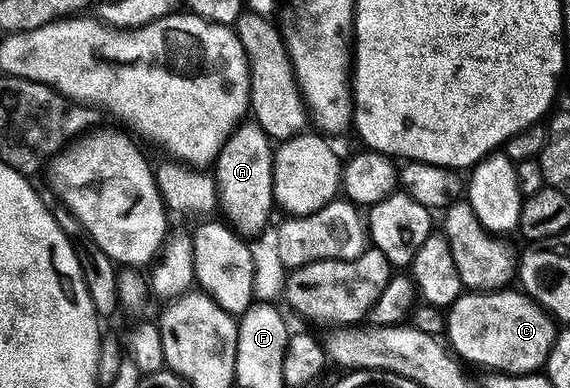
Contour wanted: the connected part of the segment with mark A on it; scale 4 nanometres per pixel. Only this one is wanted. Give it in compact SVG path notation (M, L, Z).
M254 121L241 122L222 145L214 160L218 203L228 214L227 220L244 237L256 235L268 223L268 214L274 208L272 198L272 160L274 143Z

